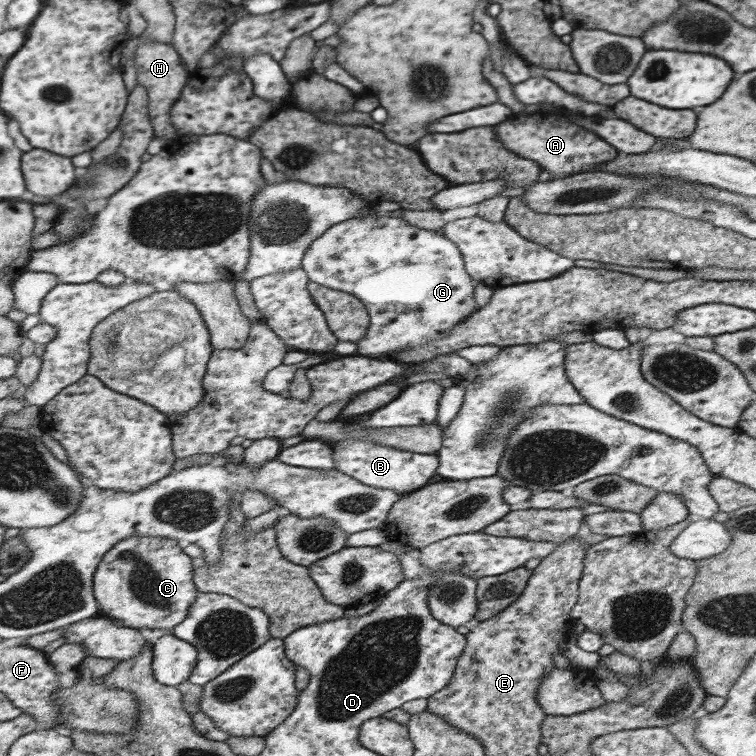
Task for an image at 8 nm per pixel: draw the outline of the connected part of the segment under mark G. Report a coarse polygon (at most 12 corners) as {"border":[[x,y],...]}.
{"border":[[380,212],[300,264],[369,316],[361,356],[444,338],[477,308],[460,250]]}

